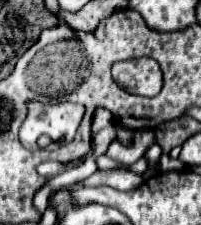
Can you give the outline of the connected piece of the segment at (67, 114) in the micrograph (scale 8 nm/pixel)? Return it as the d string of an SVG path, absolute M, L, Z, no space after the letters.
M35 101L29 105L29 113L21 125L19 139L31 151L39 149L37 139L41 135L51 137L55 143L57 141L67 143L77 133L77 127L79 127L83 115L85 115L83 105L75 105L75 103L41 105Z

